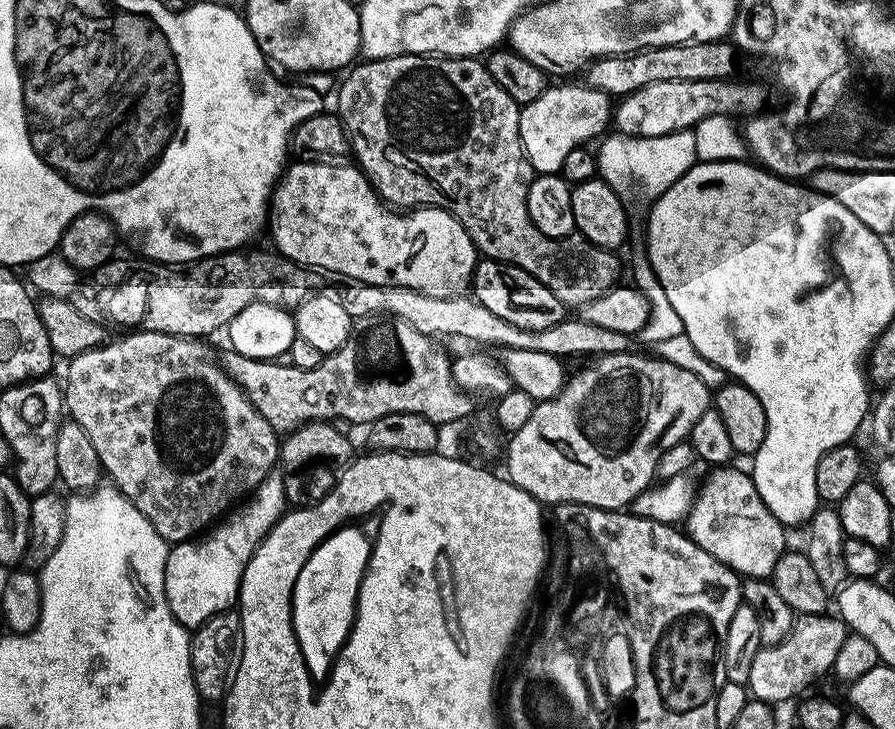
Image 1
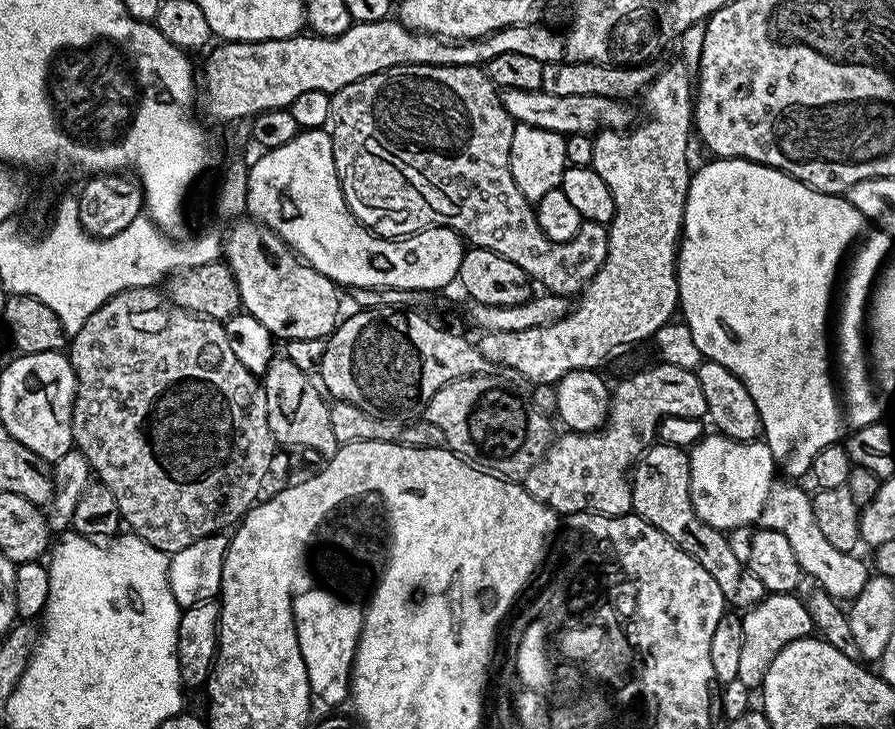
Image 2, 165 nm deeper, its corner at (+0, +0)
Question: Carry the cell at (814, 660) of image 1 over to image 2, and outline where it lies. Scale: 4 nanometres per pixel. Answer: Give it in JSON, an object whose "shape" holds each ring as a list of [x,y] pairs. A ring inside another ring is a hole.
{"shape":[[[768,592],[758,606],[747,609],[740,616],[742,650],[738,661],[738,680],[749,690],[759,689],[763,685],[766,670],[770,670],[770,662],[778,658],[778,650],[790,646],[790,642],[798,642],[813,635],[810,610],[807,603],[798,597],[791,592]]]}

